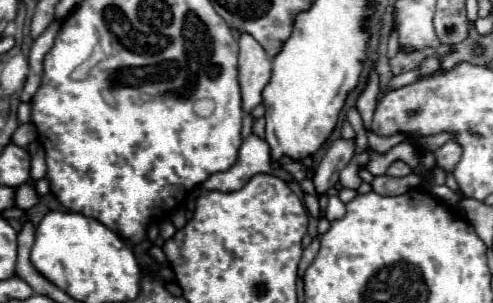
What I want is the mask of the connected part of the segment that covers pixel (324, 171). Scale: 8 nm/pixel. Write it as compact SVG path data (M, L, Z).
M336 139L332 141L332 145L326 149L320 165L316 167L316 173L314 173L314 185L316 185L316 191L322 195L326 193L330 187L336 185L338 181L338 175L340 171L348 165L348 161L352 159L354 155L354 139Z

